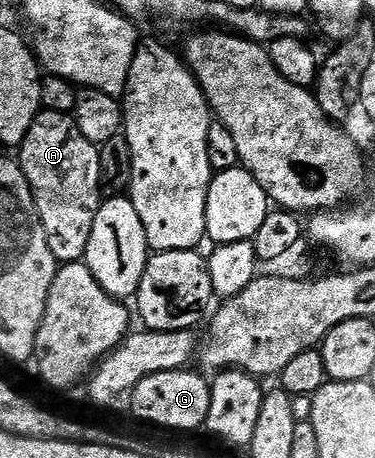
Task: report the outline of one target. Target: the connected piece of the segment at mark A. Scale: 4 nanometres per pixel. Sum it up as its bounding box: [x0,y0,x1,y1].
[20,110,104,264]

